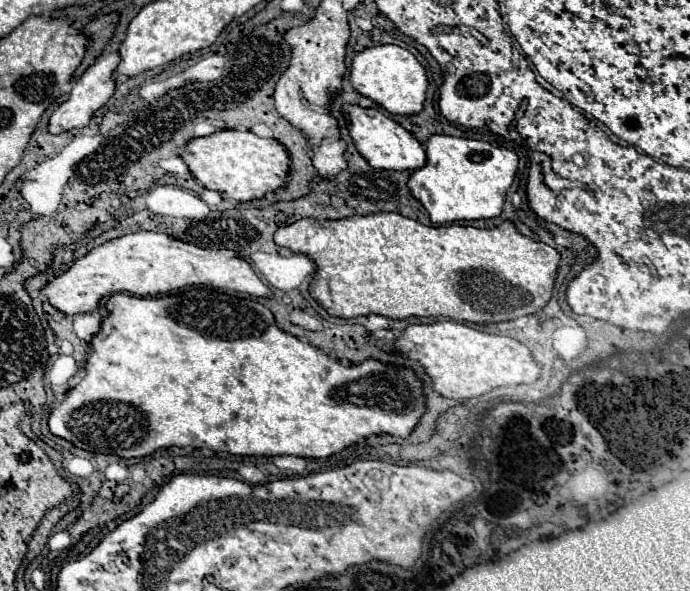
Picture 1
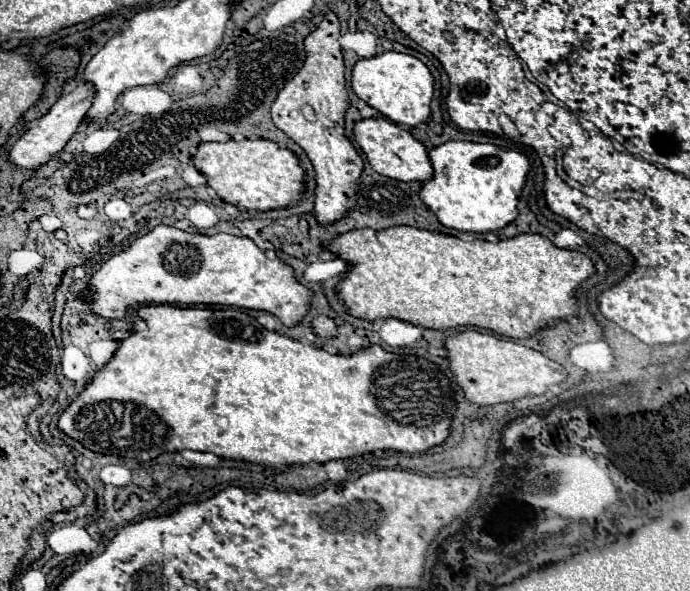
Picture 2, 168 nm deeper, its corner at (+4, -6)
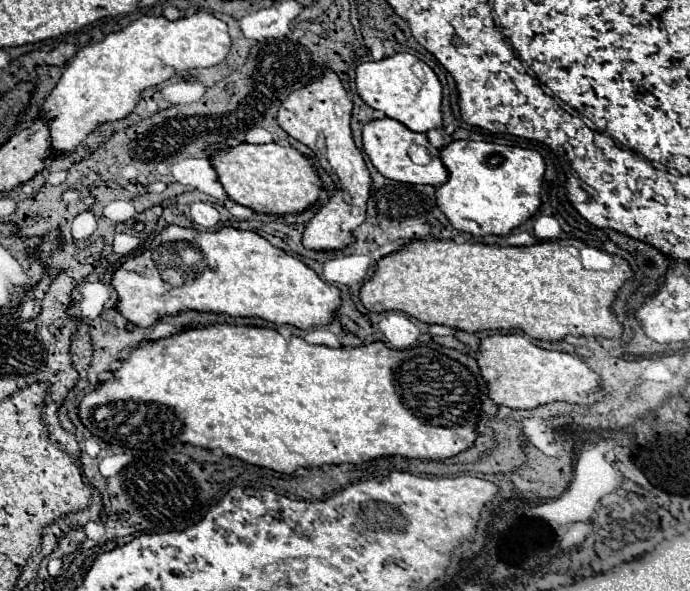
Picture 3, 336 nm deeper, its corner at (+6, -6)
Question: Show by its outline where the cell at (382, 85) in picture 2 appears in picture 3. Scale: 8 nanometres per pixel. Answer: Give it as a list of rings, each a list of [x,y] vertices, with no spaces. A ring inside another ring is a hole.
[[[393,54],[377,62],[359,64],[355,72],[355,86],[367,106],[399,120],[413,132],[425,134],[427,130],[441,126],[441,84],[435,72],[413,54]]]

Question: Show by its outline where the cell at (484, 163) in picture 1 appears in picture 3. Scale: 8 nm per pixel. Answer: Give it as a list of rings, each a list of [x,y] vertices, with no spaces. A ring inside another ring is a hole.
[[[455,140],[441,148],[439,156],[449,178],[445,184],[437,186],[435,200],[439,210],[449,218],[451,226],[459,232],[473,236],[509,234],[537,212],[545,174],[545,162],[539,152],[493,142]]]

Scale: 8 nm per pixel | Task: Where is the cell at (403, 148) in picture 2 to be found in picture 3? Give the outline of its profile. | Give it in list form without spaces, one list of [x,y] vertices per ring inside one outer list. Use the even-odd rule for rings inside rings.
[[[393,118],[371,120],[363,126],[363,150],[369,156],[371,164],[385,178],[391,178],[397,182],[407,182],[407,184],[431,184],[431,186],[441,186],[447,180],[445,166],[441,164],[441,158],[439,158],[439,150],[435,150],[429,144],[425,134],[411,132],[407,126],[403,126],[401,122],[397,122]]]

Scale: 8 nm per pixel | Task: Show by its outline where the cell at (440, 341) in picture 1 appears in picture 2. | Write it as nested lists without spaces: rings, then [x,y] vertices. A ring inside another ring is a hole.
[[[465,330],[449,336],[447,350],[451,370],[455,372],[467,400],[473,404],[499,404],[525,396],[545,394],[553,384],[561,384],[569,376],[559,362],[543,356],[541,352],[517,344],[509,338],[483,334],[477,330]]]

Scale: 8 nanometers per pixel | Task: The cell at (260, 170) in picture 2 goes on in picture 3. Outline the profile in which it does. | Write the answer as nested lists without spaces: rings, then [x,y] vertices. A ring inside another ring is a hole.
[[[237,144],[233,148],[221,148],[211,156],[211,166],[217,172],[219,182],[223,184],[227,196],[247,206],[255,212],[265,214],[297,214],[307,210],[317,198],[321,190],[321,180],[317,178],[309,158],[297,152],[291,146],[283,144]]]

